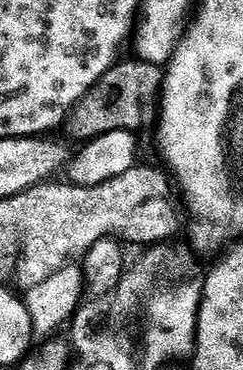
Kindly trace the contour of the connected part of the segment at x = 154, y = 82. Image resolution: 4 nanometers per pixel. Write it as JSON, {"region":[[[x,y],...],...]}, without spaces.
{"region":[[[141,59],[133,60],[123,60],[111,69],[98,84],[88,90],[84,100],[70,110],[70,116],[64,122],[64,130],[72,140],[89,143],[112,131],[138,131],[150,116],[150,120],[155,116],[156,106],[162,96],[163,66],[150,65]]]}

